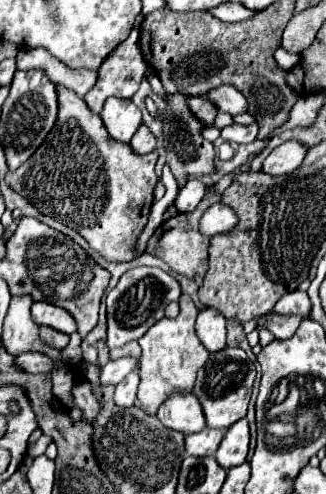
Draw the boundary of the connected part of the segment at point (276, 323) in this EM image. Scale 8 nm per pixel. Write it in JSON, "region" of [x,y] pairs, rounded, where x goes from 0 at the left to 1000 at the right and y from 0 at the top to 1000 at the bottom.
{"region":[[[810,638],[804,646],[791,646],[791,662],[828,662],[828,670],[840,674],[847,686],[890,686],[914,658],[920,658],[926,642],[896,638],[896,642],[871,642],[871,638]]]}

